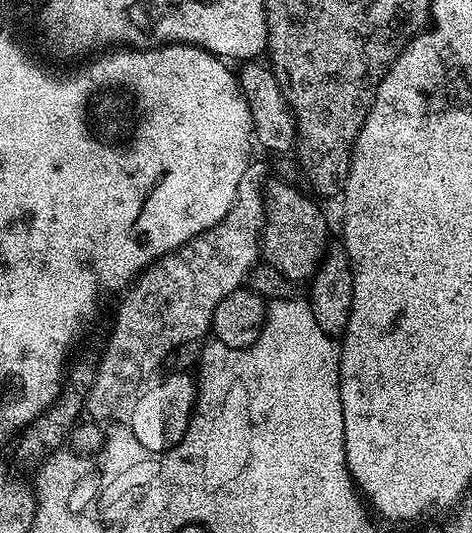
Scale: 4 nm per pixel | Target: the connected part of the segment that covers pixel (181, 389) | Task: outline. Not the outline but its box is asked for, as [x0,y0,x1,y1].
[128,366,198,453]

